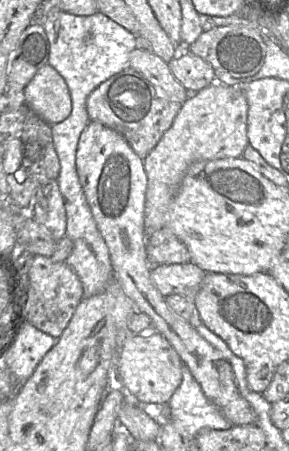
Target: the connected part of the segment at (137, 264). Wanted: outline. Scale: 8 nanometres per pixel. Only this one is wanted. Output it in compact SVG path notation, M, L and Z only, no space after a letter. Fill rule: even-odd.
M95 121L83 130L76 153L80 184L110 255L116 280L136 309L149 316L157 332L166 338L200 385L206 398L219 408L232 426L256 425L257 415L240 395L231 365L202 338L190 322L176 315L150 278L146 257L144 210L147 174L143 159L117 131Z

